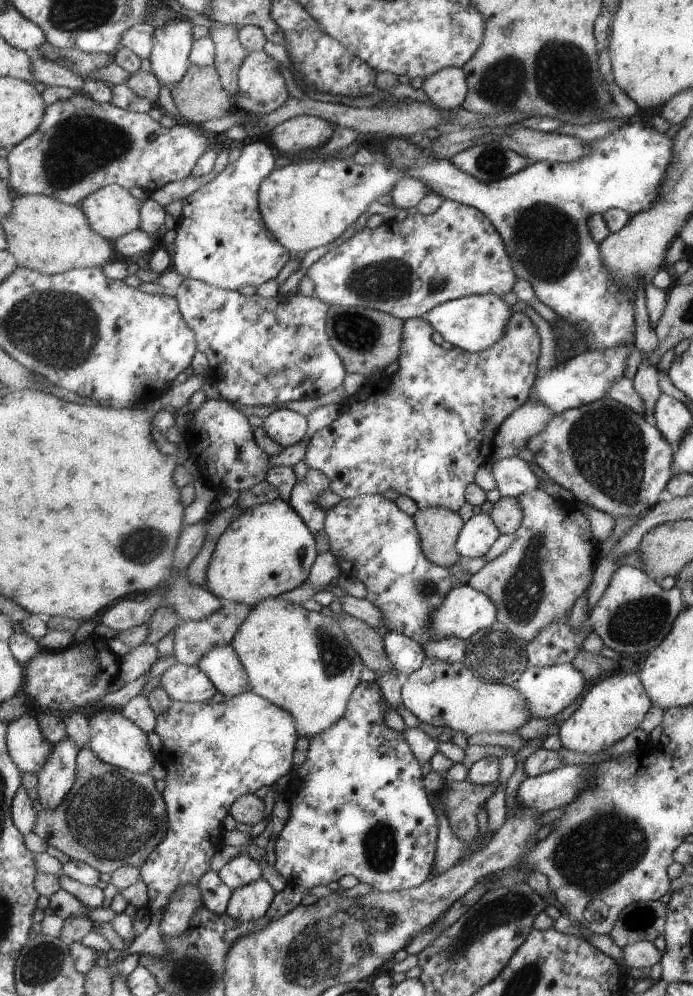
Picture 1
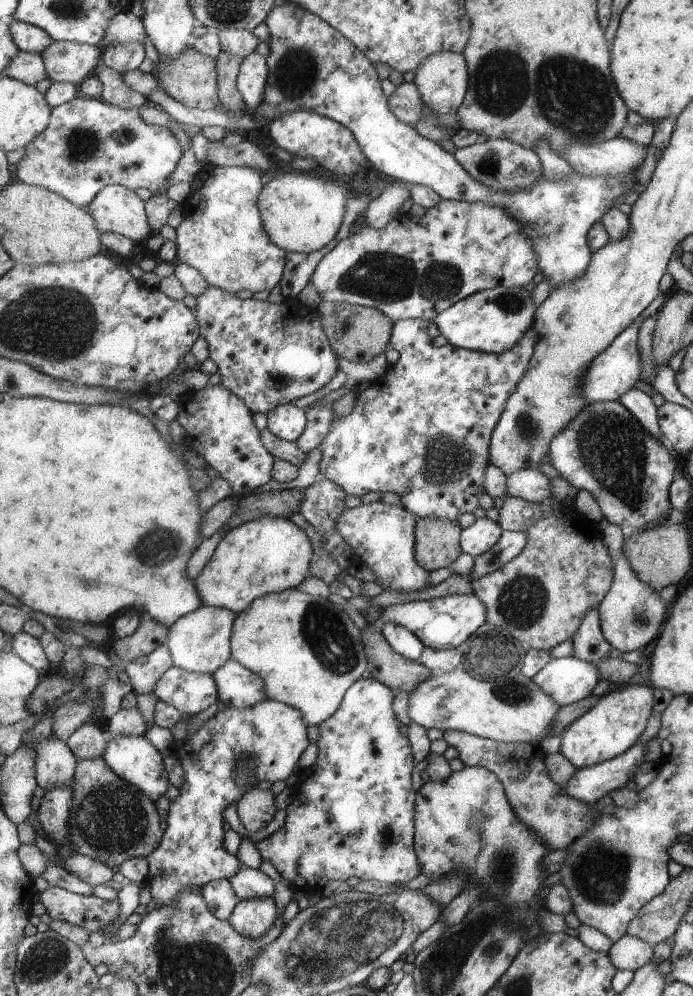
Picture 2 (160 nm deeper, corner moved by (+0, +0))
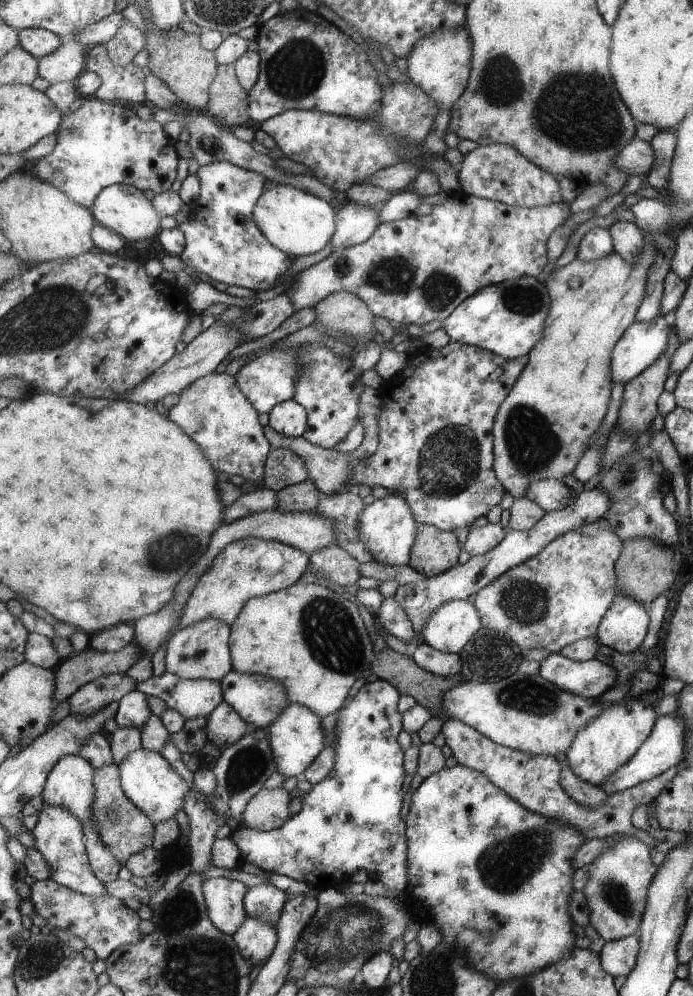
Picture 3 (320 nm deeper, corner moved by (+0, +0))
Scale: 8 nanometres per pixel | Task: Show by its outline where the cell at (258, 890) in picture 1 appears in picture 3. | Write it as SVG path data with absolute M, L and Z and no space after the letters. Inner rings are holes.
M249 917L234 934L243 956L252 966L262 966L271 958L278 943L278 932L272 924Z

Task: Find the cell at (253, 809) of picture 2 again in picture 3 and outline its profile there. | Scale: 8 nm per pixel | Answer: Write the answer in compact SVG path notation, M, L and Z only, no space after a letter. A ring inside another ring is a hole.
M282 787L261 789L245 807L242 824L262 831L281 828L292 817L289 814L291 799L289 791Z

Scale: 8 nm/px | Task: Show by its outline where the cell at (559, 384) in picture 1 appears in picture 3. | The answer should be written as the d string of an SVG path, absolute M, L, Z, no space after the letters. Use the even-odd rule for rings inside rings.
M672 313L659 315L647 322L633 321L613 345L609 363L611 380L624 385L645 370L660 354L663 354L668 343L668 329L672 326L673 321Z

